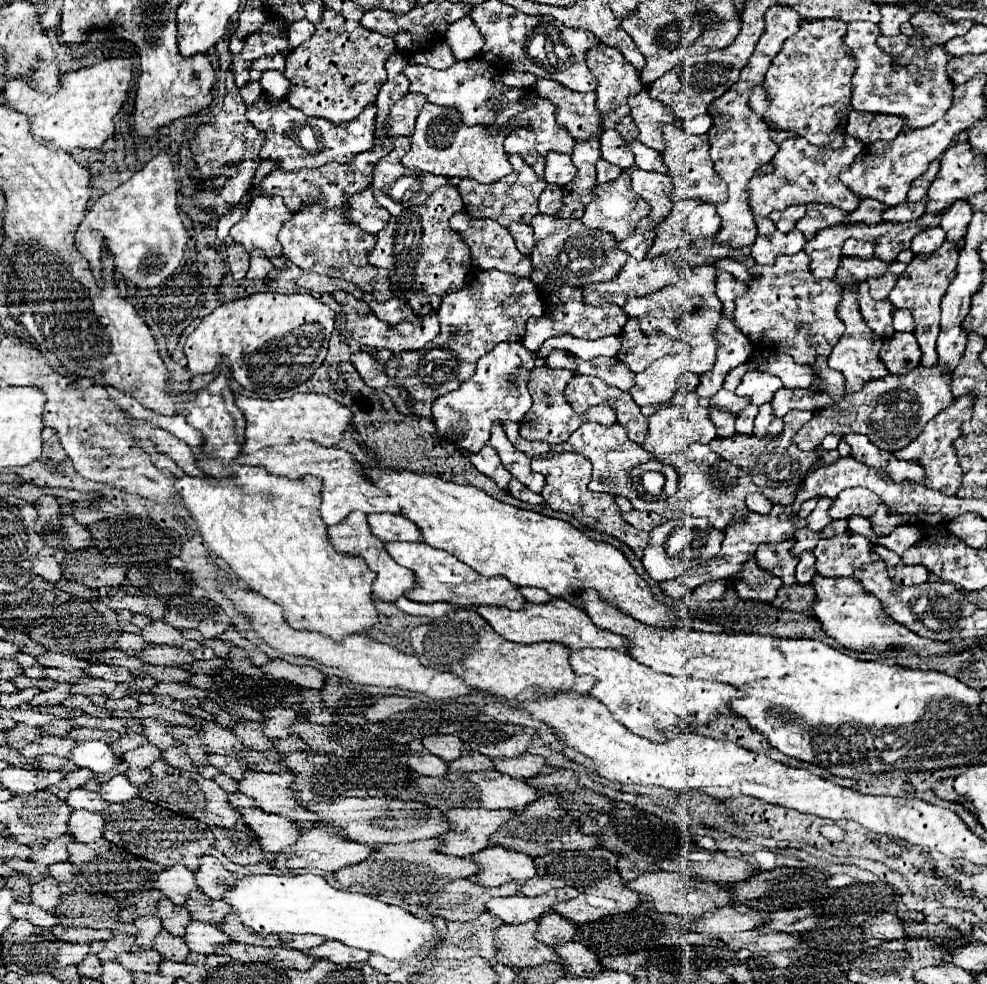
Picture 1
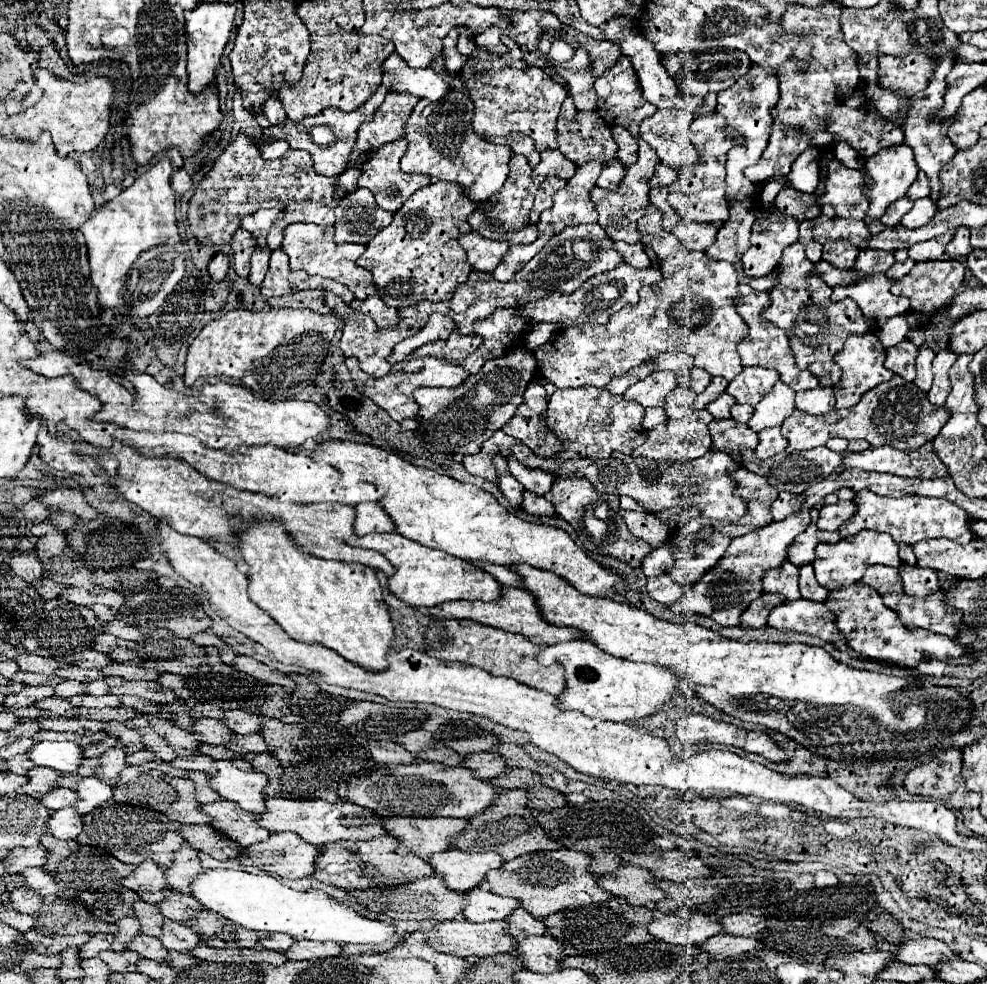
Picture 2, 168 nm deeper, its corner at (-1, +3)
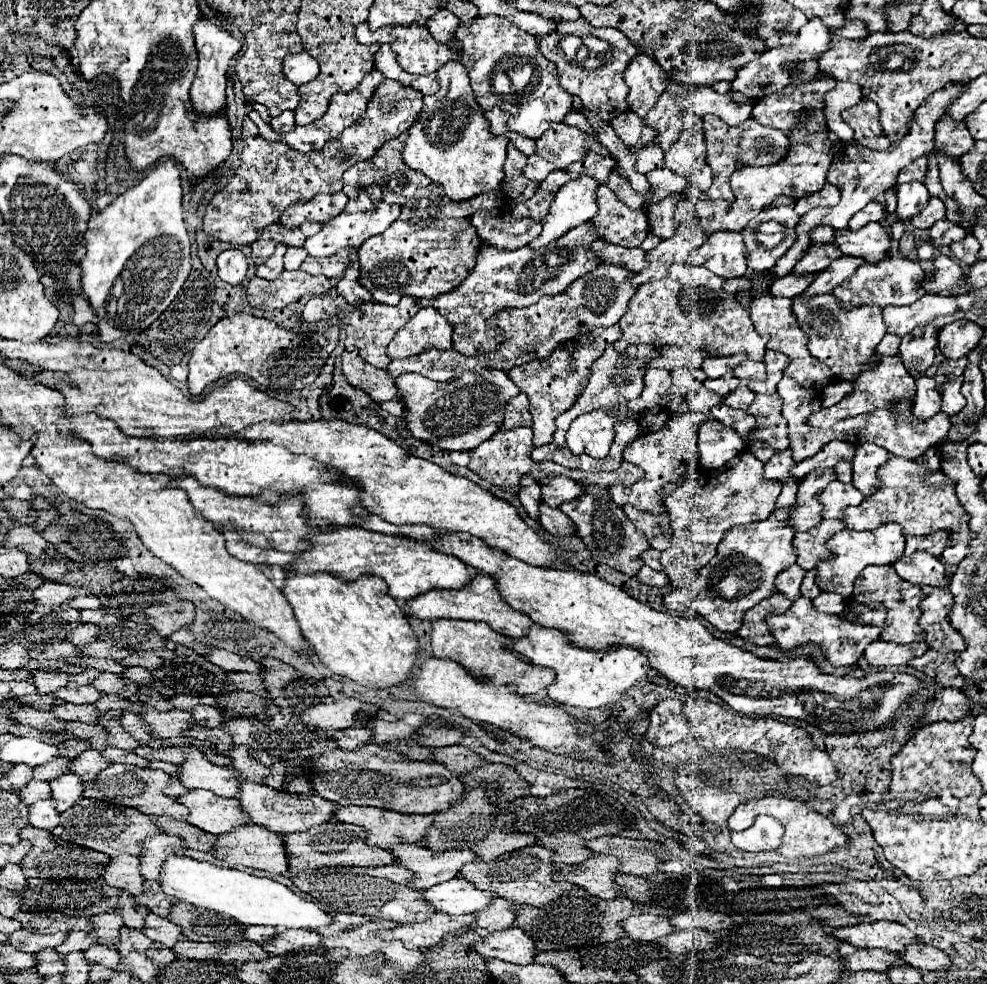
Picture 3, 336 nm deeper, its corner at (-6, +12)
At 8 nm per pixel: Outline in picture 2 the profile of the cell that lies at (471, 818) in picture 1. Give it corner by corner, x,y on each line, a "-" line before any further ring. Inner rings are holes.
390,817
382,821
382,827
386,829
388,835
396,837
400,845
396,851
400,855
418,855
418,857
428,857
440,851
450,849
450,837
466,829
466,819
452,819
452,817

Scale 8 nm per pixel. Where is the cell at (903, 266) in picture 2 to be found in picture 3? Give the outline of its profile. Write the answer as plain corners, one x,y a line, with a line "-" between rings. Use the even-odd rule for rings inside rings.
904,232
899,241
899,251
904,257
907,257
915,249
915,237
911,232

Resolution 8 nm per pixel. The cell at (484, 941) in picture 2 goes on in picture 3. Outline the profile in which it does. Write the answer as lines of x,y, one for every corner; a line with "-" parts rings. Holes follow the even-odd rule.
439,912
439,914
433,914
433,918
429,918
425,922
403,924
403,926
389,930
389,932
381,930
381,936
385,940
399,938
399,940
403,940
403,944
407,948
413,948
413,950
427,950
427,948
433,948
435,944
439,944
443,936
457,934
457,932
469,930
469,928
475,928
473,914
451,916
451,914

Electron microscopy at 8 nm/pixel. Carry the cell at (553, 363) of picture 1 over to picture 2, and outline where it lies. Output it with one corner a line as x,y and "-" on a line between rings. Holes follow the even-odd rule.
648,203
644,217
638,221
638,231
642,235
642,245
650,243
650,247
660,257
662,281
650,287
642,287
638,305
626,305
624,311
618,311
616,315
612,315
606,327
604,325
570,327
570,329
554,333
552,339
548,339
548,343
536,349
534,357
536,357
540,373
548,381
552,381
558,389
572,389
572,387
582,387
582,385
604,387
606,383
610,383
612,377
622,377
626,371
666,351
692,353
696,367
706,369
712,377
718,375
728,381
732,381
744,369
736,345
748,335
748,325
736,313
734,299
738,299
738,277
736,277
734,267
726,261
714,261
706,257
702,251
688,251
686,247
682,247
680,239
676,239
672,233
662,229
660,211
652,207
652,203
-
694,325
700,327
698,333
692,331

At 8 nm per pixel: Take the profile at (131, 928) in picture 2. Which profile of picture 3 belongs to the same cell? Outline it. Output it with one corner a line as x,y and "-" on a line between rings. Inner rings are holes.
107,912
107,914
97,914
91,918
95,924
97,940
99,944
115,946
119,942
119,930
123,928
123,918
119,912

